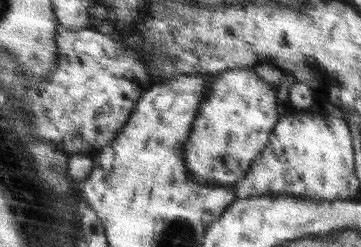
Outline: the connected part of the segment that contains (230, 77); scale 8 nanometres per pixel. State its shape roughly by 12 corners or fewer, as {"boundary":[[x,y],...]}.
{"boundary":[[253,67],[210,74],[183,149],[192,179],[230,186],[278,123]]}

